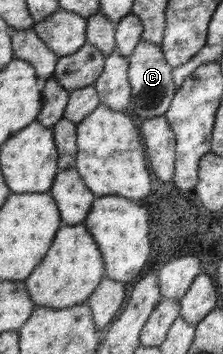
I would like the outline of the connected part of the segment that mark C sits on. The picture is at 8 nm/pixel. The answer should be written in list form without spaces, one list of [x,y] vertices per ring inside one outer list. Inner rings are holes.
[[[142,39],[135,52],[128,58],[130,62],[129,80],[133,89],[130,111],[143,120],[165,115],[178,90],[173,78],[174,67],[165,58],[165,50],[154,42]]]

